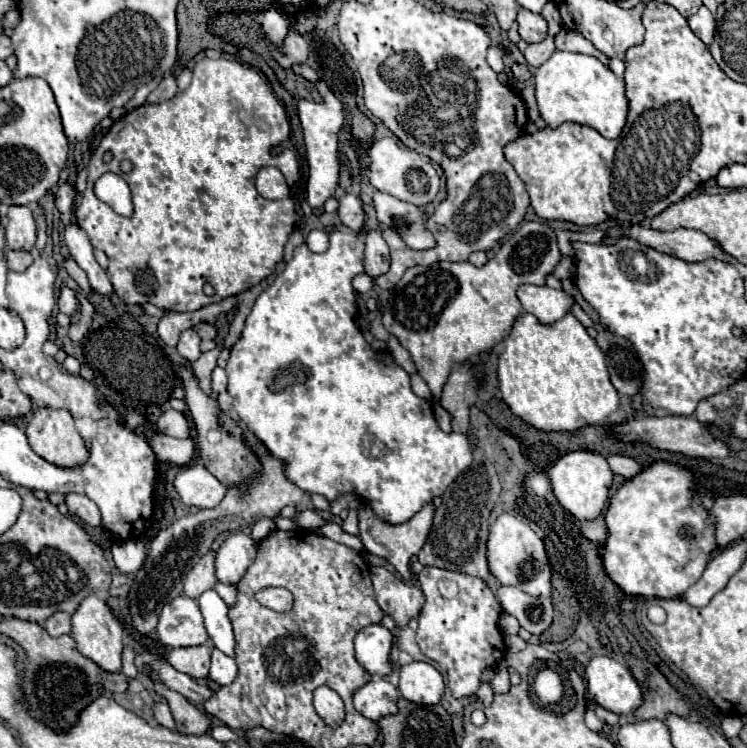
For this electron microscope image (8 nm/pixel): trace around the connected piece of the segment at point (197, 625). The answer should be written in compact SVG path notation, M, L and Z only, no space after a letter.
M178 596L162 608L156 632L160 644L166 648L188 648L208 642L198 602L186 596Z

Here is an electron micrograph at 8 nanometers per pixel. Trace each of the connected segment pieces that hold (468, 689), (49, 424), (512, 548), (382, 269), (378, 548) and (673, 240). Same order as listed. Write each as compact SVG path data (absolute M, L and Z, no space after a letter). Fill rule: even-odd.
M430 566L418 574L418 582L426 602L418 616L416 642L430 660L438 662L446 670L448 688L454 698L472 696L480 686L482 668L496 666L506 654L504 636L498 626L502 608L484 580L464 572L450 572ZM442 578L456 582L458 594L454 598L444 598L438 592L438 580Z
M36 408L34 410L34 418L30 420L30 424L26 426L26 436L28 442L32 446L32 450L48 460L54 466L60 468L76 468L82 466L88 460L88 448L82 440L82 436L78 434L76 426L74 426L74 418L68 410L54 410L54 408Z
M500 514L490 526L486 548L488 548L486 558L488 558L490 574L500 584L516 586L532 596L550 594L550 562L544 550L544 542L524 520L518 520L516 516L510 514Z
M380 230L366 232L366 252L364 252L364 270L368 276L378 278L386 274L390 268L390 254L388 244L384 242Z
M428 504L414 518L410 518L408 522L392 526L392 524L382 522L380 518L376 518L376 514L368 506L362 506L358 510L358 528L360 528L360 536L358 538L362 540L366 552L370 552L370 554L374 554L378 558L384 558L390 566L396 568L396 572L404 580L408 580L410 578L410 558L414 554L418 554L420 548L424 546L424 542L428 538L428 532L430 532L430 526L432 526L432 516L434 516L434 506Z
M630 226L630 228L610 228L606 244L612 244L612 240L618 240L620 236L632 236L634 240L640 240L640 244L646 244L658 252L676 256L686 262L706 262L706 260L720 260L730 262L730 256L720 248L720 244L712 238L708 238L700 230L674 230L674 232L658 232L648 226Z

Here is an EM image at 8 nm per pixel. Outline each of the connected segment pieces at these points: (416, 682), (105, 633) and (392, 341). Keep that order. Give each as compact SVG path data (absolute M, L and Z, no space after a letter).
M412 662L400 670L400 692L416 704L438 704L444 694L442 674L428 662Z
M96 594L88 596L80 608L72 614L72 634L76 640L78 652L86 658L90 658L92 662L96 662L102 670L116 674L122 670L122 650L124 650L124 640L122 640L122 626L118 624L118 620L114 618L114 614L110 612L110 608L106 606L104 600L100 600Z
M394 336L388 338L388 352L394 356L394 360L396 360L408 374L414 374L414 372L416 372L416 366L414 366L414 362L412 362L408 350L406 350Z

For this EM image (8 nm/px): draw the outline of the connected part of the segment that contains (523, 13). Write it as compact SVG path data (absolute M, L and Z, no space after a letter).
M518 8L518 26L522 40L526 40L528 44L536 44L546 38L546 22L540 14L532 14L524 8Z

